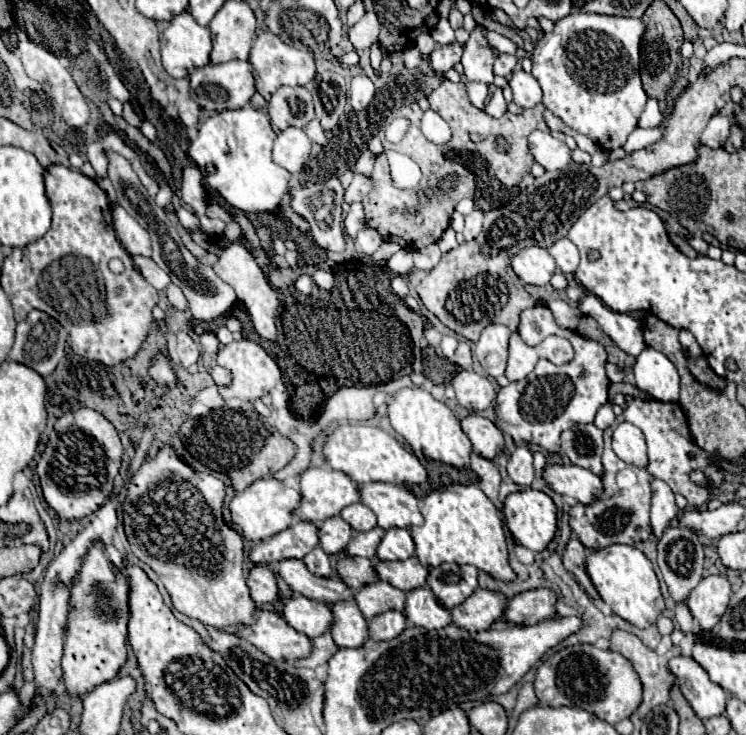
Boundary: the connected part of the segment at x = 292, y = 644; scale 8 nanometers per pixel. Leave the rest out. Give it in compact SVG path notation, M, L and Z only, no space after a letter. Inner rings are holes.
M266 609L256 611L256 621L252 625L236 625L234 635L246 639L272 659L298 659L306 657L312 649L304 633L298 633L278 613Z

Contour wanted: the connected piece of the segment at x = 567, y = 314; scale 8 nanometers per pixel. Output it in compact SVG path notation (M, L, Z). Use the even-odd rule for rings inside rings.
M558 299L558 301L550 301L548 307L550 307L552 315L554 315L554 321L556 321L562 329L570 329L570 331L576 329L582 313L578 311L578 307L576 307L574 303L568 303L568 301Z

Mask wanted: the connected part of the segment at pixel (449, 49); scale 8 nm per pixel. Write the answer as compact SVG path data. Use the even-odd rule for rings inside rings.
M452 43L452 45L444 45L438 47L430 53L428 57L428 65L434 73L446 73L448 69L452 69L462 57L462 45Z

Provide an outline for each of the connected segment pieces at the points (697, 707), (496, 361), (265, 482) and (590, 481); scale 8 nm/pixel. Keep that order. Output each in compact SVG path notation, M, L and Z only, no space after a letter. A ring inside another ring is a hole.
M674 657L668 667L676 675L684 697L700 719L726 713L726 691L712 683L708 673L692 657Z
M490 325L482 331L476 341L476 359L490 377L504 375L506 355L508 355L508 337L510 329L504 325Z
M264 477L264 479L254 481L248 489L244 489L242 493L238 493L232 499L232 503L230 503L232 521L242 527L242 533L248 541L262 541L292 525L294 511L296 511L300 499L302 499L300 491L286 487L282 481L278 481L274 477Z
M552 465L544 471L544 481L560 495L572 497L584 505L596 503L602 495L602 479L592 471L570 465Z

